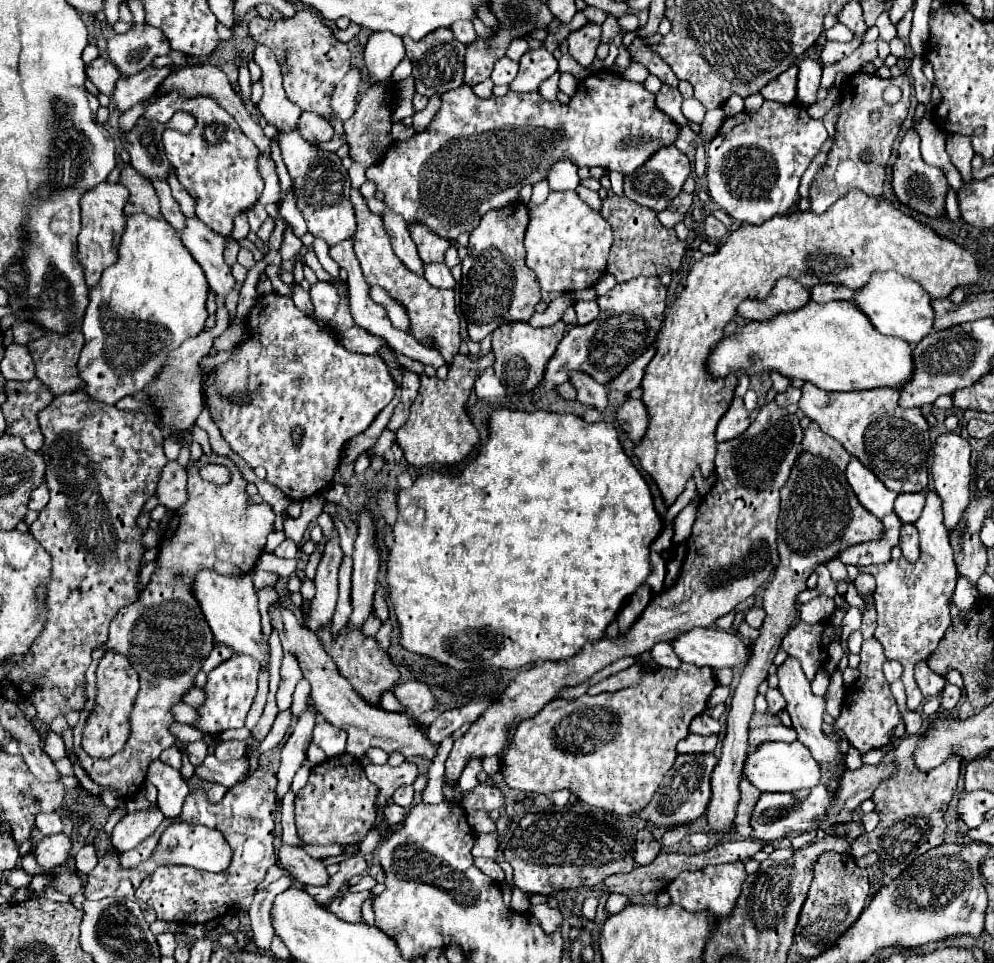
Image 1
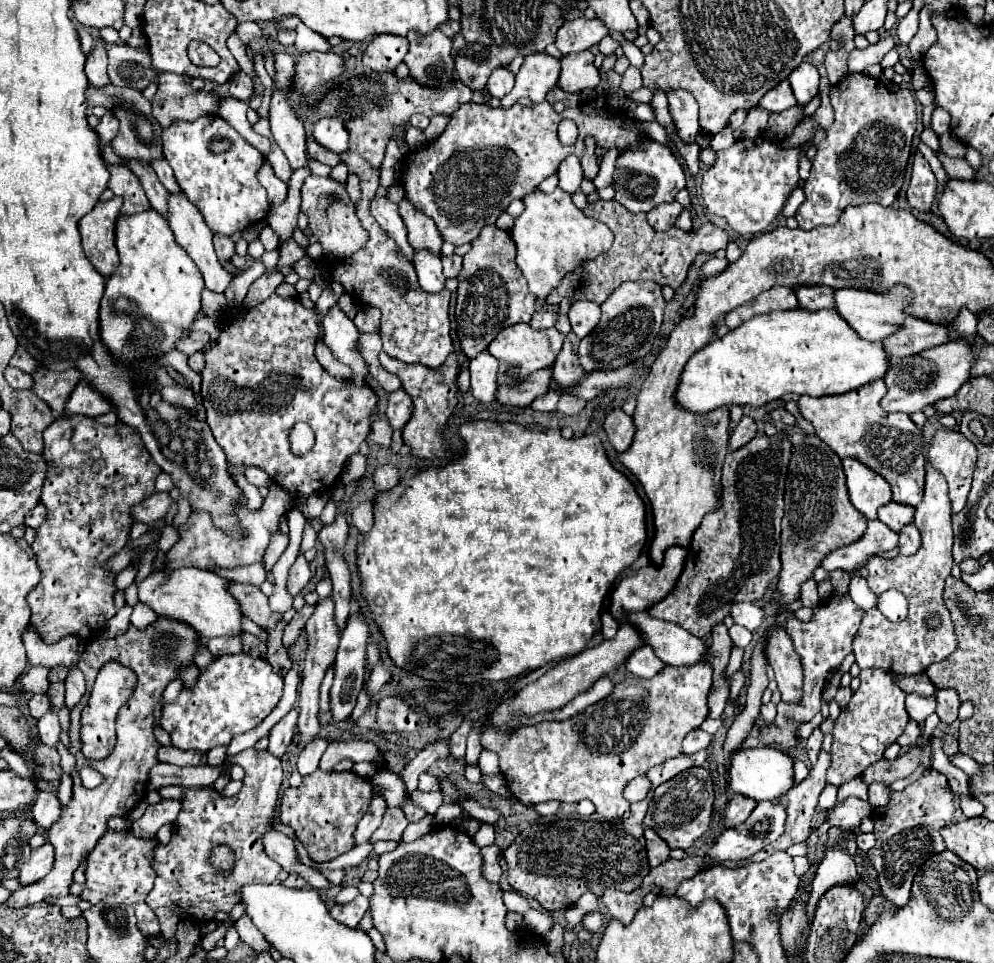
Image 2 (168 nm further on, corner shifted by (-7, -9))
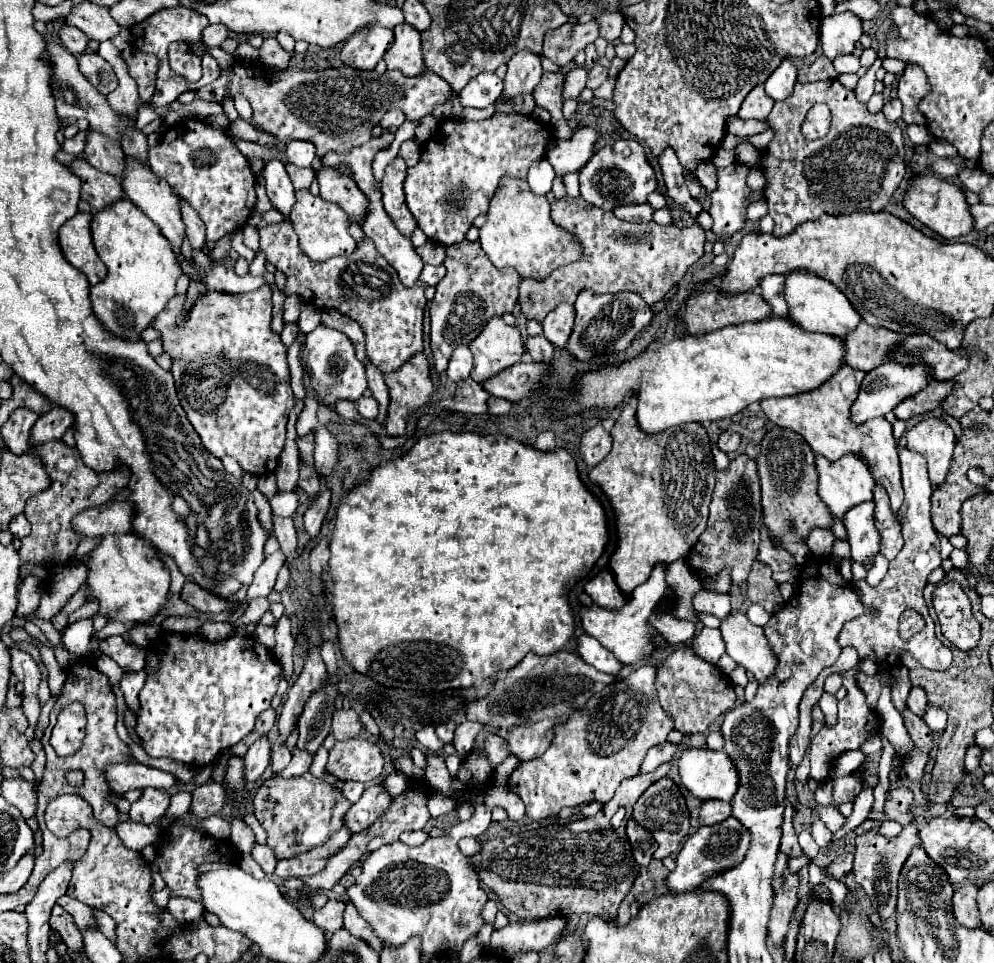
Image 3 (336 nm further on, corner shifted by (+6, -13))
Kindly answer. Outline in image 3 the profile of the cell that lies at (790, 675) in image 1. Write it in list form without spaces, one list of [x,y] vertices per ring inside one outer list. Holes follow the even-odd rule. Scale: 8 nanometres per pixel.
[[[731,612],[721,620],[721,636],[725,642],[725,652],[743,668],[753,672],[753,676],[763,684],[773,676],[777,660],[765,644],[763,628],[749,622],[743,612]]]

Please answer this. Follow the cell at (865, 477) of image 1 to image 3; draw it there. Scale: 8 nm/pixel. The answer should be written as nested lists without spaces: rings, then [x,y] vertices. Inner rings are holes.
[[[817,454],[815,464],[817,464],[817,494],[839,520],[849,508],[853,508],[853,504],[871,500],[875,480],[873,480],[867,464],[861,458],[857,458],[855,454],[847,454],[843,458],[839,458],[837,462],[831,462],[825,456]]]

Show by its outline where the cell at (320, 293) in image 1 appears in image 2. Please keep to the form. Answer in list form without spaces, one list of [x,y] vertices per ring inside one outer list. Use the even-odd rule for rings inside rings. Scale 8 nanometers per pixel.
[[[332,306],[324,320],[324,342],[330,346],[332,354],[352,368],[354,376],[364,378],[368,374],[366,362],[358,352],[358,328],[354,322],[340,310],[340,306]]]

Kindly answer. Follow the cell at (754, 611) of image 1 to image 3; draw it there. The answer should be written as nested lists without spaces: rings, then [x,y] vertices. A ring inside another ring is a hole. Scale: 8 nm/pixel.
[[[699,590],[693,596],[693,608],[697,612],[705,612],[705,614],[713,614],[719,620],[725,618],[725,614],[731,612],[731,604],[729,604],[729,596],[727,594],[715,594],[709,590]]]

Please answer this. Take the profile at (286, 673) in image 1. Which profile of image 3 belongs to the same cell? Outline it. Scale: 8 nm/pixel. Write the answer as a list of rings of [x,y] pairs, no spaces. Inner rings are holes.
[[[263,736],[259,740],[255,740],[251,744],[251,748],[247,750],[247,754],[243,756],[243,764],[245,764],[245,770],[243,770],[243,780],[247,784],[255,782],[263,772],[265,768],[269,766],[269,740]]]

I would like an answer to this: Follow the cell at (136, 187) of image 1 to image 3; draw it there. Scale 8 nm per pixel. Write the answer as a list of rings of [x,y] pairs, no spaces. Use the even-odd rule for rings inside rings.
[[[73,160],[69,170],[81,178],[81,200],[89,202],[93,210],[103,210],[123,198],[121,182],[115,176],[99,172],[85,160]]]

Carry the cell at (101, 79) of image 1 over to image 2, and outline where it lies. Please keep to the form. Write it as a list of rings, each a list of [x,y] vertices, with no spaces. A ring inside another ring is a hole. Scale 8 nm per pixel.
[[[98,42],[98,44],[94,46],[94,50],[92,50],[92,54],[90,54],[88,60],[86,60],[86,76],[88,76],[90,86],[94,86],[94,88],[104,88],[106,84],[112,84],[106,68],[108,68],[106,46],[104,46],[104,42]]]

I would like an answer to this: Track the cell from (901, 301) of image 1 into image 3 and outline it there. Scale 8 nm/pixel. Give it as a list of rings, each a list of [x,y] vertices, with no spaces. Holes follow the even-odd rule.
[[[807,270],[789,272],[785,276],[785,302],[789,306],[789,318],[807,332],[845,336],[853,332],[853,328],[861,320],[853,310],[853,306],[849,304],[849,300],[843,296],[843,292],[837,290],[837,286]]]

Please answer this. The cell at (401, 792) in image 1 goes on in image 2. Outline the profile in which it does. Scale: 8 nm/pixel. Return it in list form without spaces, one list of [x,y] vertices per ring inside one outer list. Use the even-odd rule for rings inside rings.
[[[376,772],[370,782],[374,784],[374,790],[378,792],[378,788],[382,788],[382,794],[386,796],[386,804],[390,808],[404,808],[410,802],[410,794],[406,790],[406,782],[394,774],[394,772]]]

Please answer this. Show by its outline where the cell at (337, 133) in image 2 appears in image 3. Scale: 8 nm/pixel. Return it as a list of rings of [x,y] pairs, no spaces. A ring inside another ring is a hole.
[[[293,140],[285,148],[285,156],[287,156],[289,164],[293,164],[297,168],[307,168],[307,166],[311,166],[311,162],[315,158],[315,148],[309,142]]]

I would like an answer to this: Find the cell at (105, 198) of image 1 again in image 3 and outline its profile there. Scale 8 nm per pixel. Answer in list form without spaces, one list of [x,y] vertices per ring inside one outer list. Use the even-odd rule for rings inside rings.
[[[75,214],[71,220],[67,220],[59,228],[59,246],[63,256],[69,264],[73,264],[77,270],[81,270],[91,286],[101,282],[107,274],[105,264],[97,256],[93,242],[91,242],[91,214]]]

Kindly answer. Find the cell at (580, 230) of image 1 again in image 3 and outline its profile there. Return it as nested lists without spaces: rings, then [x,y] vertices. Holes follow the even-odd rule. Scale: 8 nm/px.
[[[503,176],[499,188],[491,198],[487,222],[479,228],[479,244],[495,268],[511,266],[521,278],[541,280],[557,266],[579,260],[581,244],[577,244],[563,228],[557,228],[549,216],[549,202],[529,190],[525,180]]]

